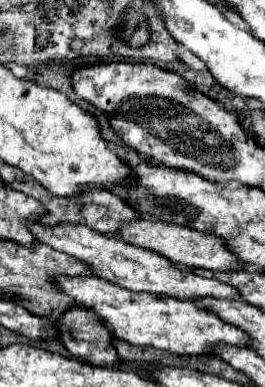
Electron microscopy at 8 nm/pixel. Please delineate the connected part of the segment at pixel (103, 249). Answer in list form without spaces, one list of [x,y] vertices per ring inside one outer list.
[[[32,223],[30,231],[34,233],[34,237],[50,247],[54,247],[56,251],[68,253],[76,259],[86,261],[88,265],[92,265],[94,275],[126,287],[130,291],[148,291],[154,295],[168,295],[174,299],[182,299],[182,301],[192,301],[192,299],[204,299],[204,297],[214,297],[214,299],[238,299],[238,289],[230,287],[228,283],[222,283],[218,279],[204,279],[196,273],[190,273],[190,269],[186,267],[176,267],[174,263],[170,263],[170,259],[164,259],[162,255],[154,253],[154,251],[146,251],[144,247],[136,247],[130,245],[118,237],[110,237],[104,233],[98,233],[86,225],[56,225],[56,227],[44,227],[40,223]]]

